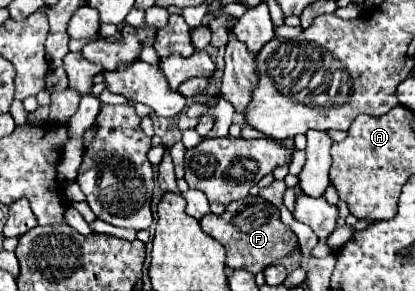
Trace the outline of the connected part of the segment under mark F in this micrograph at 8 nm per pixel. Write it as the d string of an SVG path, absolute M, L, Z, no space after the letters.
M249 195L241 201L233 201L221 215L205 215L199 223L205 233L209 233L225 247L227 267L231 269L247 269L251 273L259 273L297 247L297 237L279 219L279 209L263 197Z

